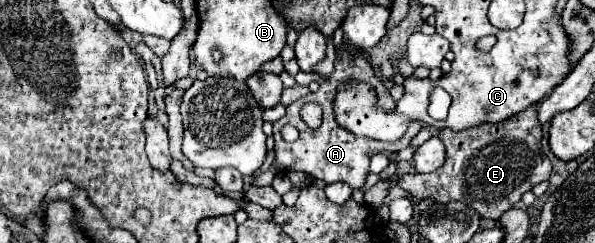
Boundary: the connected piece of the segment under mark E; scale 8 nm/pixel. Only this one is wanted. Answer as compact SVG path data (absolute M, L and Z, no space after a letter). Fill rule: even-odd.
M537 104L527 112L519 112L519 116L511 116L511 120L505 120L503 124L479 124L479 128L467 128L463 132L441 130L439 138L447 148L445 164L431 174L403 174L397 180L397 186L419 200L463 200L483 218L499 220L501 214L513 208L527 190L551 176L551 162L541 150L541 126L535 108Z

